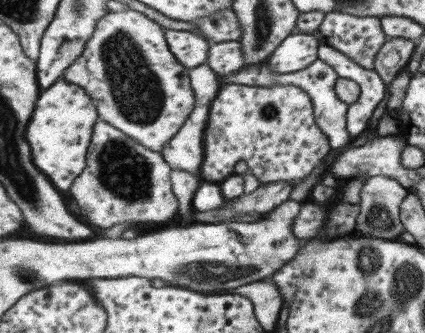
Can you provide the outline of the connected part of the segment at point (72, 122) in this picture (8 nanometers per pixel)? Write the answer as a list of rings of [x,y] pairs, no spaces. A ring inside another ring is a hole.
[[[60,79],[40,94],[35,115],[27,129],[27,140],[31,143],[34,163],[66,196],[79,175],[87,169],[87,155],[99,120],[97,101],[78,84]]]

